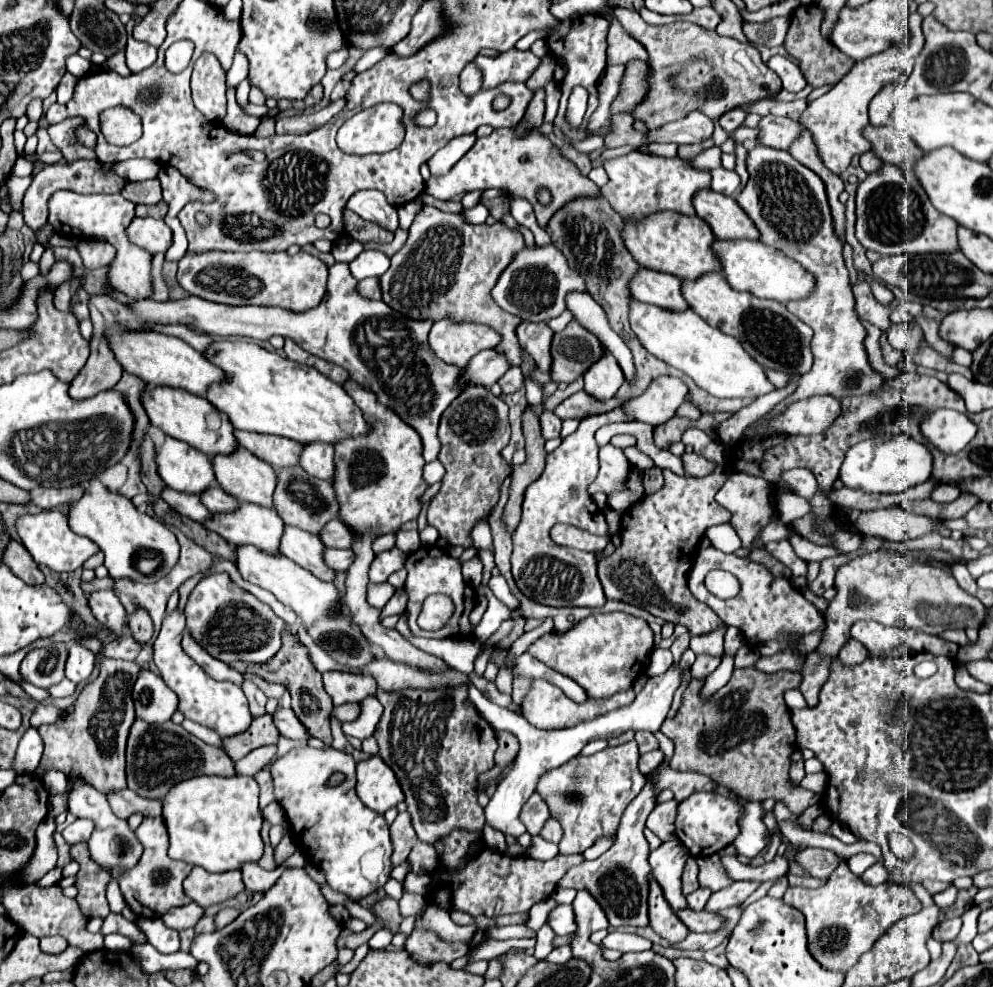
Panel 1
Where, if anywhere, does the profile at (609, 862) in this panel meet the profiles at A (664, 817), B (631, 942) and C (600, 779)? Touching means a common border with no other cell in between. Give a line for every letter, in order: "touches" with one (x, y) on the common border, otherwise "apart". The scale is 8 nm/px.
A: touches (649, 814)
B: touches (617, 928)
C: touches (629, 803)

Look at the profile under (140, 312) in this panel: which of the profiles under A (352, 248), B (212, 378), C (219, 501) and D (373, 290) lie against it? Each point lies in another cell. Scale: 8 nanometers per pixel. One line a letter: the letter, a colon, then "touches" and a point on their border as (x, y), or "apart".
A: touches (342, 261)
B: touches (126, 331)
C: apart
D: touches (365, 296)

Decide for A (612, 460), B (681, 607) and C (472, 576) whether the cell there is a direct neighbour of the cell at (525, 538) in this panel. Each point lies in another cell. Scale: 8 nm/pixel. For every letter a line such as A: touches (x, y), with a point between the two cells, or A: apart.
A: touches (597, 472)
B: touches (599, 578)
C: apart

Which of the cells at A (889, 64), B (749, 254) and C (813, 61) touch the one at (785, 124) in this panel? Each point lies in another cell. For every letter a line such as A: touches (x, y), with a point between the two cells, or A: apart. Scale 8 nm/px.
A: touches (803, 123)
B: apart
C: apart

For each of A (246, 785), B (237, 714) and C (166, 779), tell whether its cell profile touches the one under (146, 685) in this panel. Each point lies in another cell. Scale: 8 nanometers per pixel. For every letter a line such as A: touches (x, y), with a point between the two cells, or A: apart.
A: apart
B: touches (170, 689)
C: touches (153, 723)

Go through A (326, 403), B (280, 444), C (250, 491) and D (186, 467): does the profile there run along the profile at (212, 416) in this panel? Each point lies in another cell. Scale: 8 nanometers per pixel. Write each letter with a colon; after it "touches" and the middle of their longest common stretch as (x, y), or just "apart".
A: touches (222, 411)
B: touches (236, 437)
C: touches (226, 455)
D: touches (189, 445)

